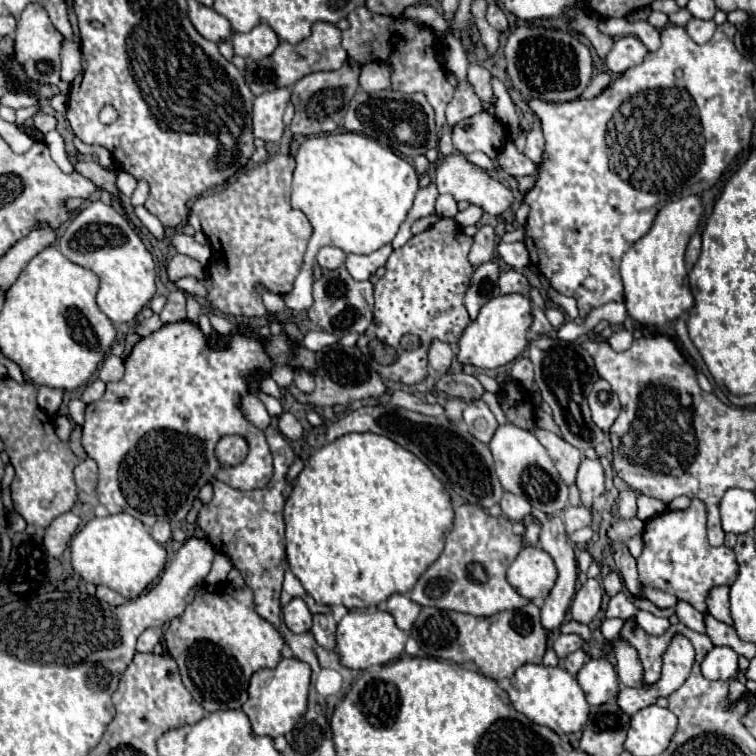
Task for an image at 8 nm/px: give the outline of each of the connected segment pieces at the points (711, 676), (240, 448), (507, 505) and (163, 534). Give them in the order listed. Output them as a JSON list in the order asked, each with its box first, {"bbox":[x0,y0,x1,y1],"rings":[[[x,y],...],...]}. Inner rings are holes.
[{"bbox":[701,646,739,680],"rings":[[[727,646],[713,648],[701,664],[701,672],[707,680],[729,680],[737,672],[739,654]]]},{"bbox":[217,436,247,464],"rings":[[[223,436],[217,444],[217,458],[221,464],[239,464],[247,454],[247,442],[241,436]]]},{"bbox":[501,492,531,522],"rings":[[[503,492],[501,510],[511,522],[523,522],[531,514],[531,504],[521,496],[515,496],[511,492]]]},{"bbox":[149,522,171,544],"rings":[[[155,522],[151,528],[149,528],[151,536],[159,542],[159,544],[165,544],[169,538],[171,538],[171,526],[169,522]]]}]

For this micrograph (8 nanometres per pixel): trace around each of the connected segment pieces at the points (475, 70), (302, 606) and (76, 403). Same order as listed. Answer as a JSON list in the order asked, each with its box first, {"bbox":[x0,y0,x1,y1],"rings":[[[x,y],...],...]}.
[{"bbox":[469,64,495,104],"rings":[[[479,64],[469,66],[469,82],[475,86],[475,92],[483,102],[495,104],[495,94],[491,90],[491,72]]]},{"bbox":[283,598,311,632],"rings":[[[293,598],[283,606],[283,622],[291,632],[309,632],[311,630],[311,612],[301,598]]]},{"bbox":[69,400,85,424],"rings":[[[71,400],[69,402],[69,414],[71,414],[71,418],[73,418],[73,422],[75,424],[83,424],[83,412],[85,412],[85,404],[81,402],[81,400]]]}]

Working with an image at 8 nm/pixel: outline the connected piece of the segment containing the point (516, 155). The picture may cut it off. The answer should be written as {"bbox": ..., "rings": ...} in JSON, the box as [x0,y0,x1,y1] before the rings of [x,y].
{"bbox":[499,142,535,177],"rings":[[[507,142],[499,154],[499,166],[512,177],[527,176],[535,172],[535,164],[521,154],[513,142]]]}

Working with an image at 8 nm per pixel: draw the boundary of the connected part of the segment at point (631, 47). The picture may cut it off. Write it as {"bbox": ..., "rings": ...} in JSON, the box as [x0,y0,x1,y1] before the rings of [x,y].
{"bbox":[605,36,647,74],"rings":[[[623,36],[607,52],[605,64],[613,74],[623,74],[627,68],[641,64],[645,54],[647,54],[647,48],[637,36]]]}

